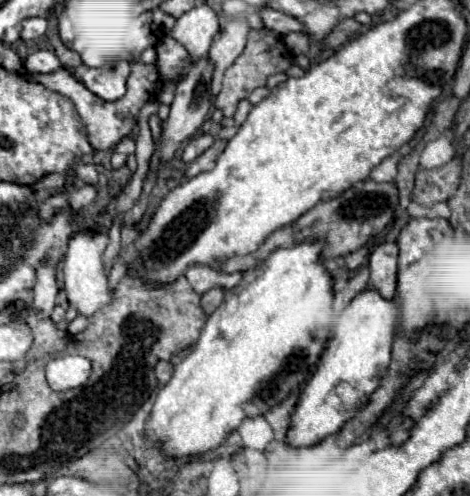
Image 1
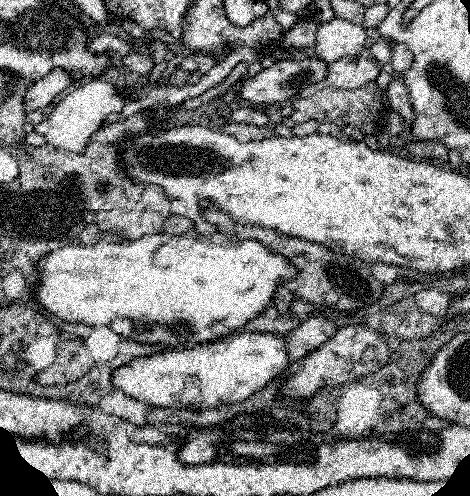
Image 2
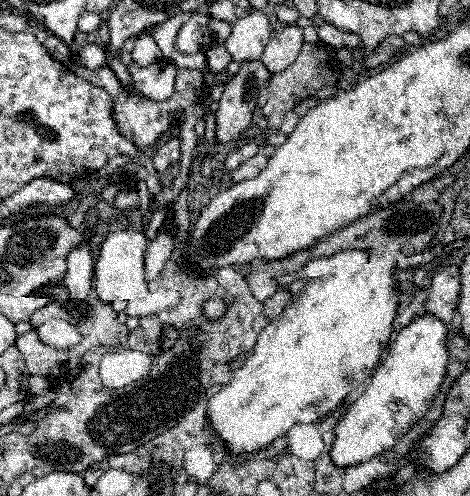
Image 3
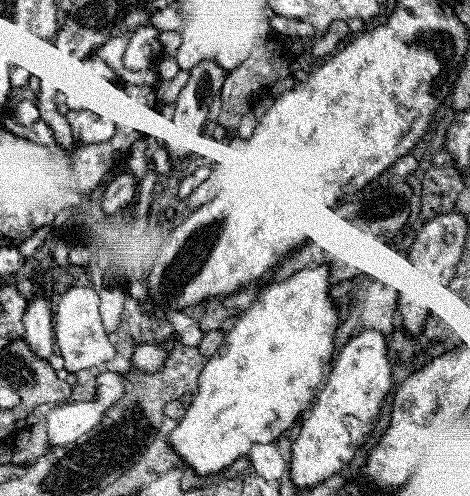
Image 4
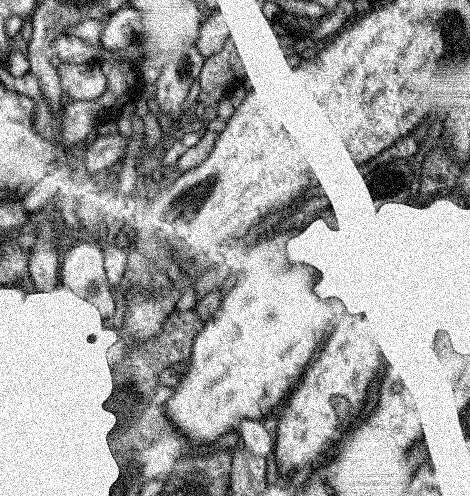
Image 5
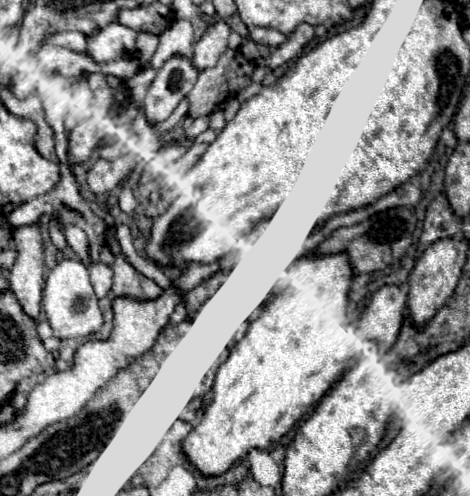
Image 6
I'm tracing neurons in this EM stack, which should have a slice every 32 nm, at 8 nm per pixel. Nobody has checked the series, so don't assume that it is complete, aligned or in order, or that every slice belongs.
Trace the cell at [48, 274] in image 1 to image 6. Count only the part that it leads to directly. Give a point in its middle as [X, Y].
[27, 277]

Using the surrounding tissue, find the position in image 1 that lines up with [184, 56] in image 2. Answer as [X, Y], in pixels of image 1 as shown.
[109, 158]

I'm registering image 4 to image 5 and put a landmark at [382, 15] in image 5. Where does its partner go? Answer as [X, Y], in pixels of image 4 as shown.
[374, 35]

